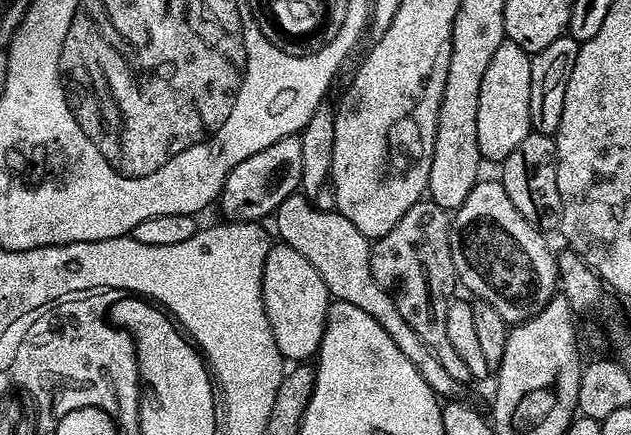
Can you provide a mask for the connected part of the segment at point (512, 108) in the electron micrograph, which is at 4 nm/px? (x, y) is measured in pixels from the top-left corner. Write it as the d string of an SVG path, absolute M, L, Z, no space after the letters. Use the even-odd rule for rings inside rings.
M515 42L499 43L495 56L483 71L483 87L479 87L479 151L486 162L500 163L523 143L530 133L531 57Z

